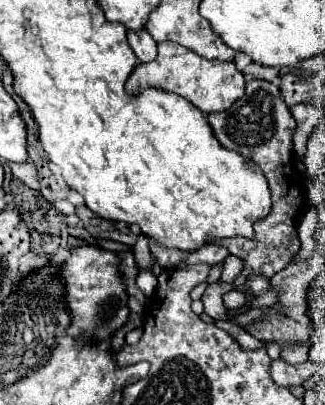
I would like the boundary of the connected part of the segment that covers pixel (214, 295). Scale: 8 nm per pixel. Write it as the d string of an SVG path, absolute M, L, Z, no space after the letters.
M212 283L212 285L208 285L206 293L202 295L204 313L210 315L212 319L228 319L228 313L224 311L222 295L232 291L232 289L234 289L234 285L228 285L228 283Z

